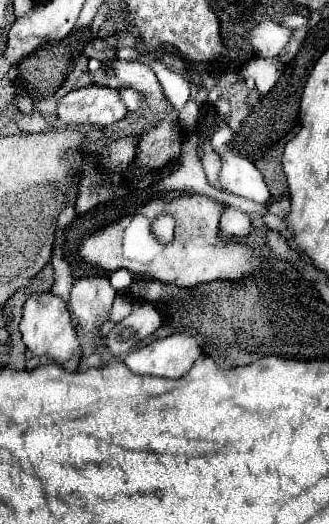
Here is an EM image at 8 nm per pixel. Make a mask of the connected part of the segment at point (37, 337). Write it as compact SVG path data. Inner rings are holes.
M50 292L44 294L32 294L24 304L24 314L20 322L22 340L28 346L28 350L34 356L50 356L52 360L64 364L72 356L82 352L82 346L78 342L78 334L70 322L70 312L66 308L66 302L60 296L54 296Z

